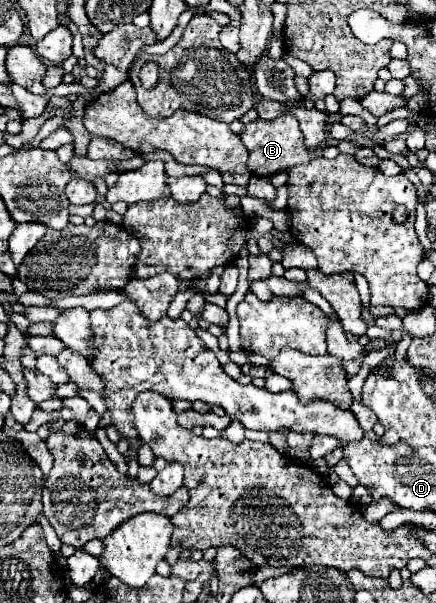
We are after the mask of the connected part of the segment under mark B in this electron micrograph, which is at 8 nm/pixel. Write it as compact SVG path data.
M280 115L272 121L256 119L244 125L244 131L238 137L248 149L248 169L256 177L270 177L274 173L288 171L290 167L310 163L310 153L304 147L302 131L298 127L298 121L292 115Z

